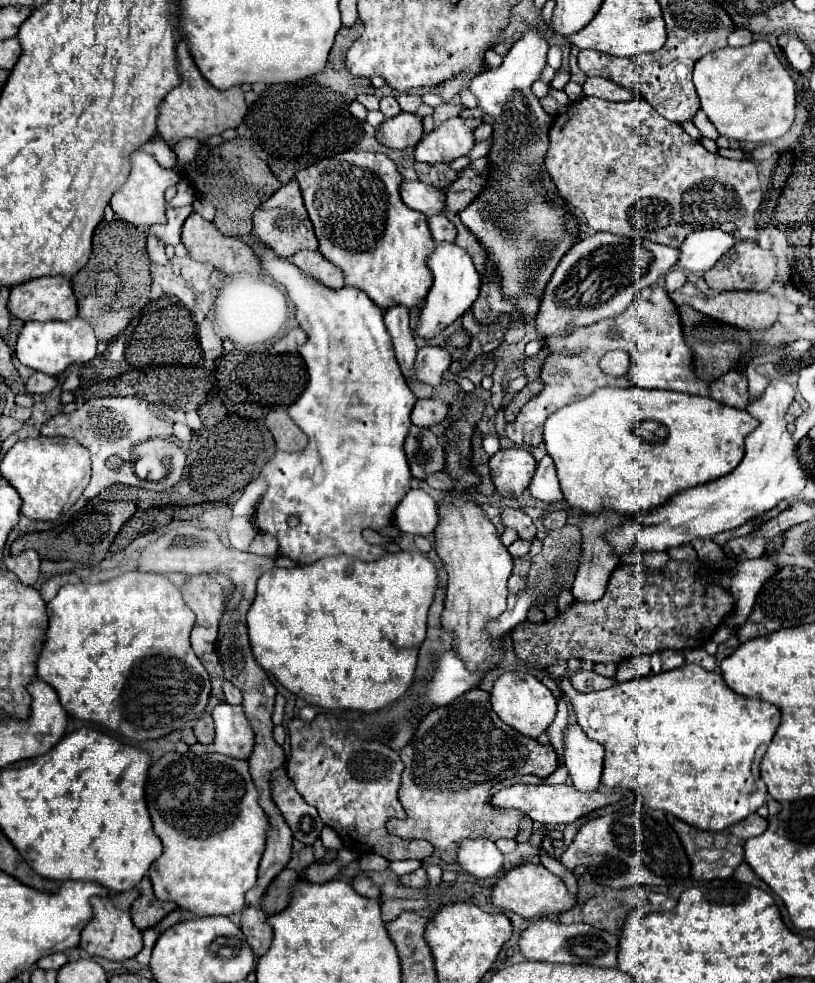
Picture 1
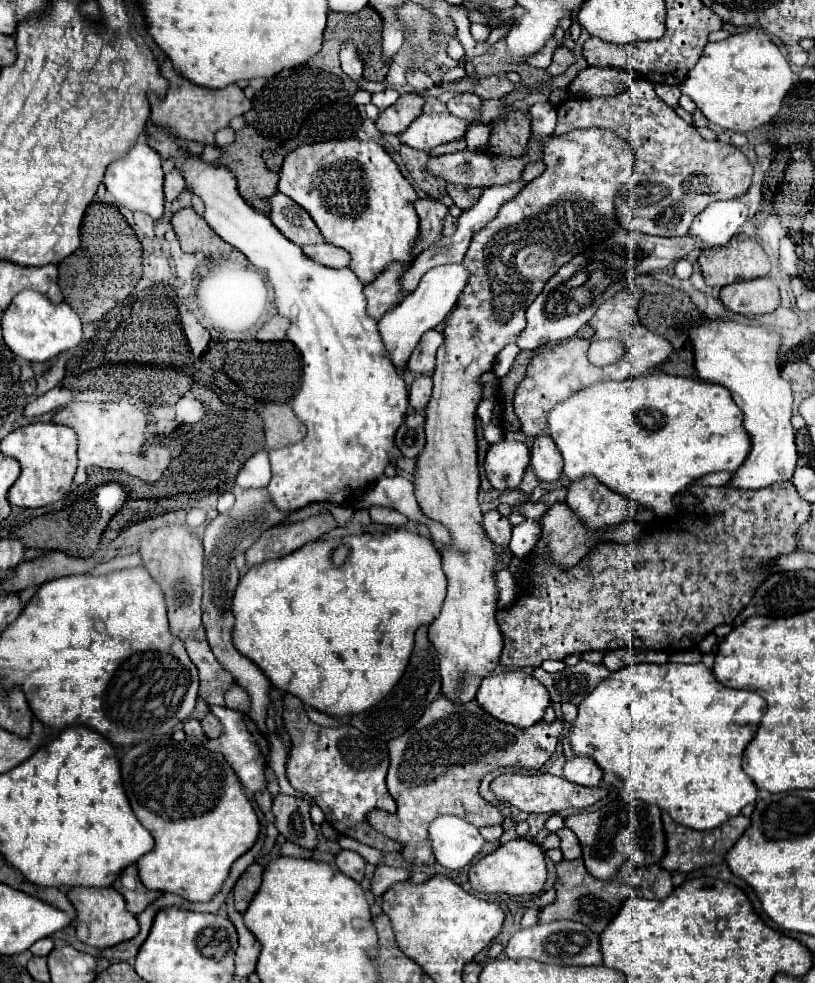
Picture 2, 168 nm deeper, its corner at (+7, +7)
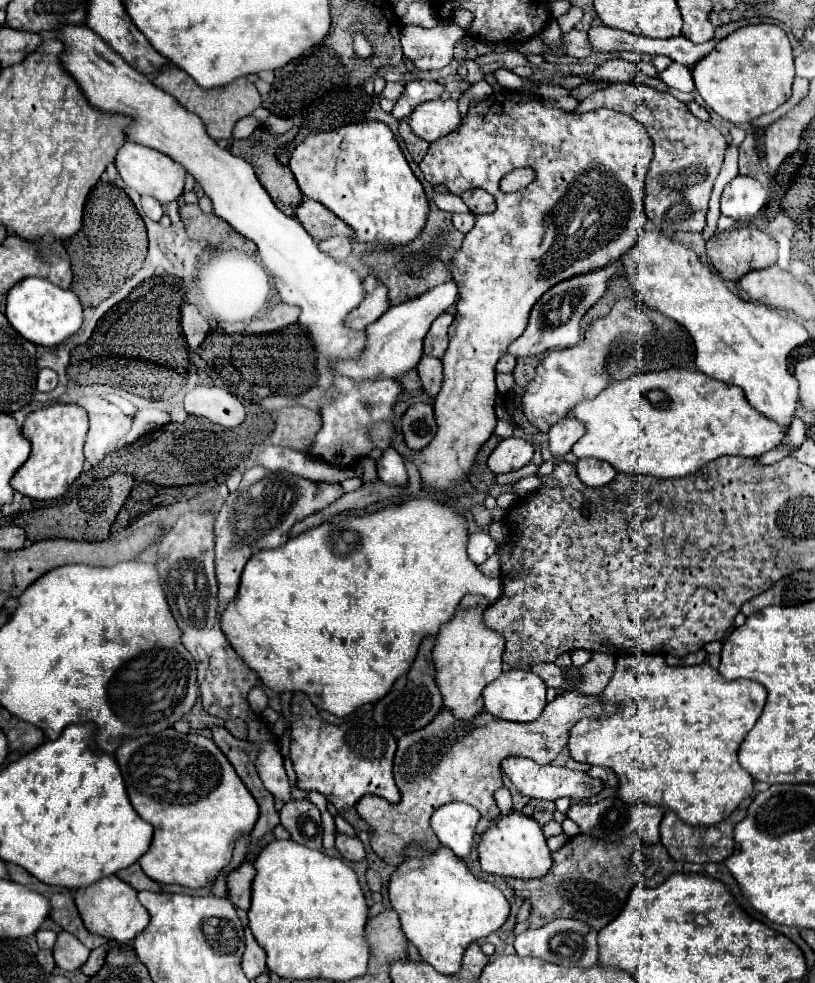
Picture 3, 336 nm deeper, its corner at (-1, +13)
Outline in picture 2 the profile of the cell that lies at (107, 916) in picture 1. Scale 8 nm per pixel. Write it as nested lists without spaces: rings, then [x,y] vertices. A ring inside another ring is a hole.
[[[72,887],[68,891],[68,899],[76,909],[78,925],[76,925],[76,937],[92,947],[104,949],[104,947],[114,947],[118,943],[130,941],[138,933],[138,921],[132,917],[126,909],[124,897],[114,891],[112,887],[106,889],[96,889],[96,887]]]

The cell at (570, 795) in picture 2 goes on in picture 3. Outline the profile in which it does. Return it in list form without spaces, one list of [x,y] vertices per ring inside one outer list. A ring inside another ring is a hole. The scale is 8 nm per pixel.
[[[510,757],[504,759],[502,771],[508,775],[508,779],[514,783],[514,787],[530,799],[542,799],[542,801],[556,801],[560,797],[568,799],[588,799],[598,795],[604,789],[604,783],[600,779],[592,779],[582,771],[572,771],[568,767],[554,767],[554,765],[538,765],[524,757]]]

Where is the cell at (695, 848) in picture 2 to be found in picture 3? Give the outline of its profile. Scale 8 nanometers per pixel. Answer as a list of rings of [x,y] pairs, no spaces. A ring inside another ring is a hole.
[[[736,809],[728,819],[720,821],[718,825],[692,827],[688,823],[680,821],[680,817],[676,817],[676,813],[666,811],[666,815],[664,815],[662,823],[660,823],[660,841],[666,847],[666,851],[670,853],[670,857],[676,859],[676,861],[682,859],[682,861],[688,861],[688,863],[722,863],[734,851],[734,827],[744,817],[746,817],[746,811]]]

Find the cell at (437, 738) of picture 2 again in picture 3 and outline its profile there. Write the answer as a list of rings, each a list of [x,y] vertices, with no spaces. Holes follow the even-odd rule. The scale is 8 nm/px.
[[[562,693],[546,705],[544,713],[534,723],[514,723],[498,719],[486,711],[478,713],[472,721],[460,721],[450,709],[442,707],[436,719],[424,729],[412,731],[398,739],[394,779],[402,793],[400,803],[392,805],[377,795],[368,795],[356,805],[358,815],[372,827],[372,849],[386,863],[396,867],[404,861],[404,851],[414,843],[428,851],[436,851],[440,841],[430,827],[430,817],[438,807],[452,801],[470,803],[482,817],[498,817],[500,811],[496,807],[494,793],[503,786],[502,761],[506,757],[526,757],[536,763],[554,761],[568,745],[568,733],[576,721],[616,711],[614,705],[602,705],[598,701],[598,697]]]

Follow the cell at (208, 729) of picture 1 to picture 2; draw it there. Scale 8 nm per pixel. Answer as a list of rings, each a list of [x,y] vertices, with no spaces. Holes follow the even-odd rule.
[[[208,713],[208,715],[202,719],[202,727],[204,727],[204,733],[206,733],[206,737],[210,737],[210,739],[216,739],[216,737],[222,733],[220,721],[216,721],[212,713]]]

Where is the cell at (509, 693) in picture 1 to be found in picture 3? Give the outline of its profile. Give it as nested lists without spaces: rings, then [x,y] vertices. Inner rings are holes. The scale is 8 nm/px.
[[[510,669],[508,673],[502,673],[498,679],[494,679],[492,683],[488,683],[484,687],[484,691],[482,691],[484,711],[488,711],[490,715],[496,715],[500,719],[510,719],[510,721],[518,721],[518,723],[536,721],[546,707],[546,689],[548,689],[546,683],[532,671]]]

